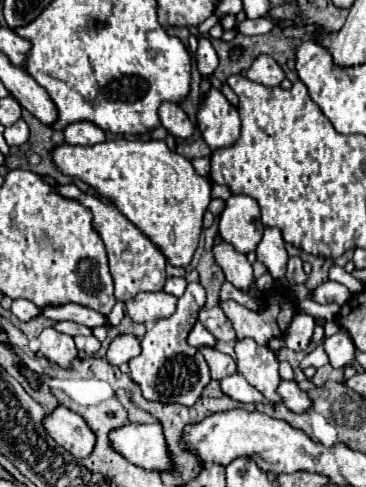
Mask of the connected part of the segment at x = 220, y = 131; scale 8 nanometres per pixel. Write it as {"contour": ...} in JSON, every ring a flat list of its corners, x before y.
{"contour":[[215,87,203,95,203,101,197,107,197,125,211,149,229,147,241,131,237,109]]}

